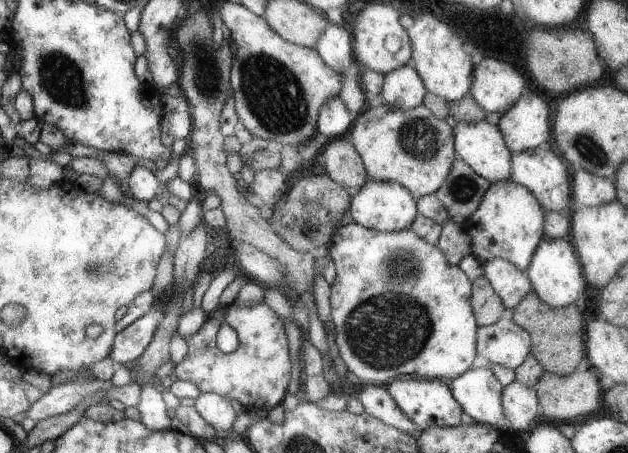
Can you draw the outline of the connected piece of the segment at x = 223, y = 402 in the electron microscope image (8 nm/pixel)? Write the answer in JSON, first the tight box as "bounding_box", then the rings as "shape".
{"bounding_box":[195,393,237,432],"shape":[[[201,393],[195,400],[195,410],[217,432],[226,432],[233,427],[237,414],[229,399],[216,393]]]}

